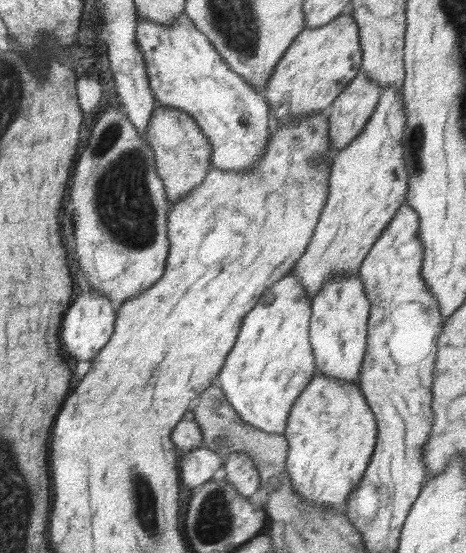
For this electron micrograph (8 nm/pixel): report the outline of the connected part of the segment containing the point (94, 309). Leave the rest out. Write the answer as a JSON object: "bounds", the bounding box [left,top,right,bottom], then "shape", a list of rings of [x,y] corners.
{"bounds":[61,289,118,363],"shape":[[[89,289],[86,293],[79,291],[77,301],[73,303],[73,307],[64,319],[61,339],[65,354],[75,363],[92,363],[100,351],[111,341],[112,335],[115,333],[117,317],[118,312],[113,307],[112,300],[101,295],[101,291],[97,291],[97,289]]]}

